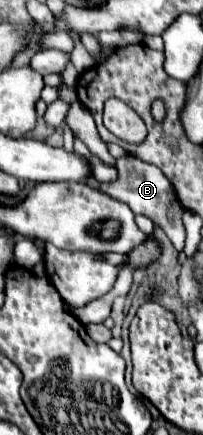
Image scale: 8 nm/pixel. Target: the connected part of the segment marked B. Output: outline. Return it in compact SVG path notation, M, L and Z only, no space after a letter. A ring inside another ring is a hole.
M135 156L119 158L119 176L117 176L117 180L107 182L107 184L99 184L99 182L95 182L95 180L91 182L91 178L87 178L85 184L91 186L91 188L97 188L97 190L103 190L105 194L109 194L115 200L127 202L135 214L145 214L147 218L151 218L167 234L167 238L173 242L173 246L179 252L183 250L183 246L185 246L185 226L183 226L181 216L183 216L185 208L179 204L171 182L165 178L165 174L159 168L139 160Z

